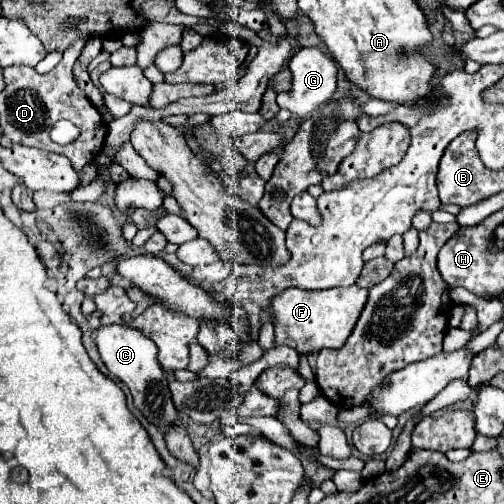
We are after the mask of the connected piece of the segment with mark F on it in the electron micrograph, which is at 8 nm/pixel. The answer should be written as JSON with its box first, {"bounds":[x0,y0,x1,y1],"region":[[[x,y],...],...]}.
{"bounds":[273,285,367,353],"region":[[[357,285],[353,287],[337,287],[327,291],[301,291],[287,289],[279,297],[273,299],[275,309],[275,345],[289,345],[299,353],[313,353],[321,349],[341,349],[351,329],[355,329],[355,321],[359,321],[359,313],[367,303],[367,289]]]}

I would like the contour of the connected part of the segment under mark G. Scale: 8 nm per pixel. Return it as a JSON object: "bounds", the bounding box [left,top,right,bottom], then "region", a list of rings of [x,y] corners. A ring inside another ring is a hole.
{"bounds":[277,47,337,115],"region":[[[303,47],[299,49],[291,63],[291,79],[293,79],[293,87],[289,93],[279,93],[277,95],[277,103],[281,109],[289,109],[295,115],[307,115],[311,111],[315,111],[321,103],[329,101],[331,95],[335,93],[337,87],[337,65],[331,57],[327,57],[319,47]]]}

